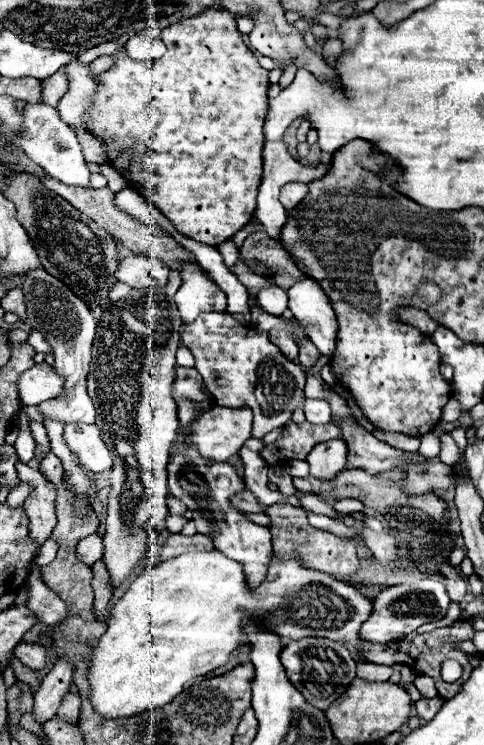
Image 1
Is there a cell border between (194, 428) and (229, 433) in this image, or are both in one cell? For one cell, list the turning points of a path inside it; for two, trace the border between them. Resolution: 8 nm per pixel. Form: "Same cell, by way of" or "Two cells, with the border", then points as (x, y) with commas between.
Same cell, by way of (211, 434)

